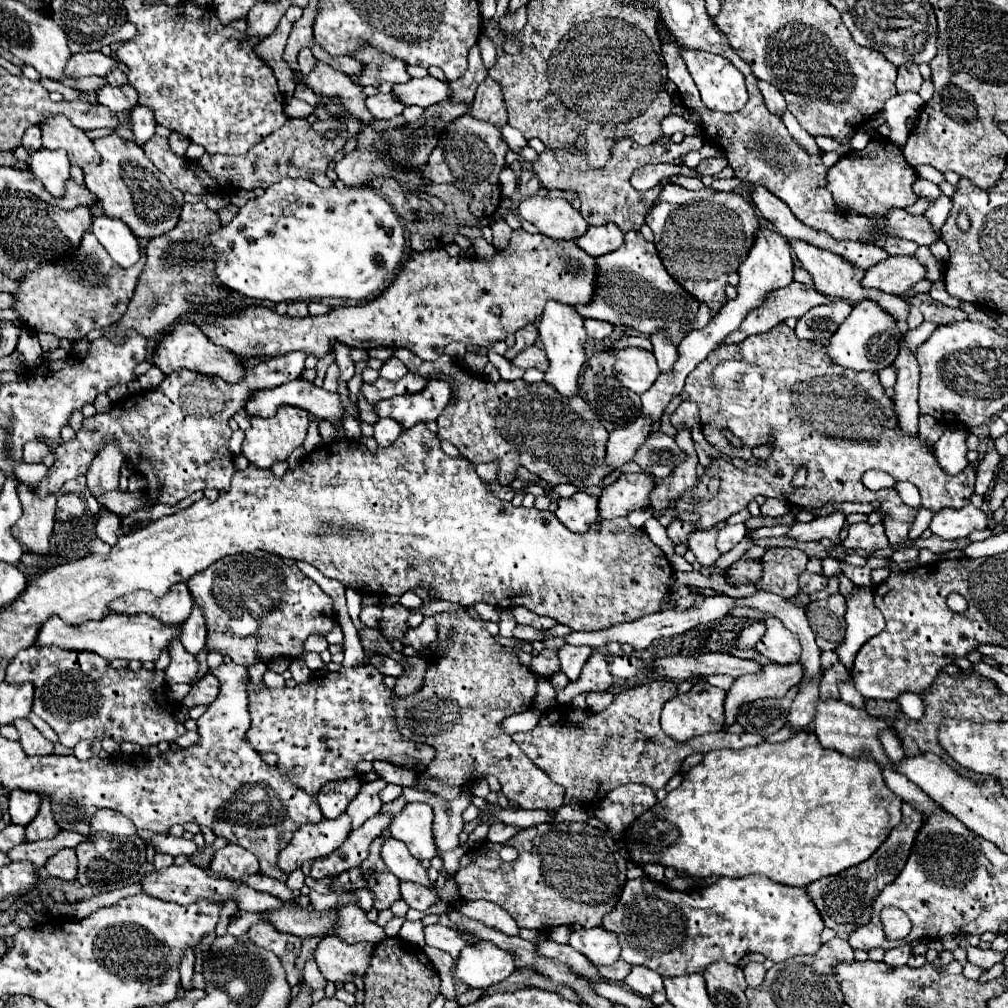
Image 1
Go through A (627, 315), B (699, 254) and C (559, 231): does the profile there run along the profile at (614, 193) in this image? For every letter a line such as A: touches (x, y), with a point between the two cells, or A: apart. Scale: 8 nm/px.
A: touches (632, 230)
B: touches (649, 211)
C: touches (584, 217)

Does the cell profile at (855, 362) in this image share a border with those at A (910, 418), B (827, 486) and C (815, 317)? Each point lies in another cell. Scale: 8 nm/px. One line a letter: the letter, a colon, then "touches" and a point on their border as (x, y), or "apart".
A: touches (898, 349)
B: touches (842, 366)
C: touches (839, 326)

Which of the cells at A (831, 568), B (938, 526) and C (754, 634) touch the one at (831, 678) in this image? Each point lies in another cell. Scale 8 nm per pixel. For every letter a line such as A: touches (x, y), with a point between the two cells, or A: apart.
A: apart
B: apart
C: apart

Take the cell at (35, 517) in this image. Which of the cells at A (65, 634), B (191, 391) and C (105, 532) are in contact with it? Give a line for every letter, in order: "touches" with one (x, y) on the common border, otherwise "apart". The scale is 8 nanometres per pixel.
A: apart
B: touches (42, 498)
C: apart

